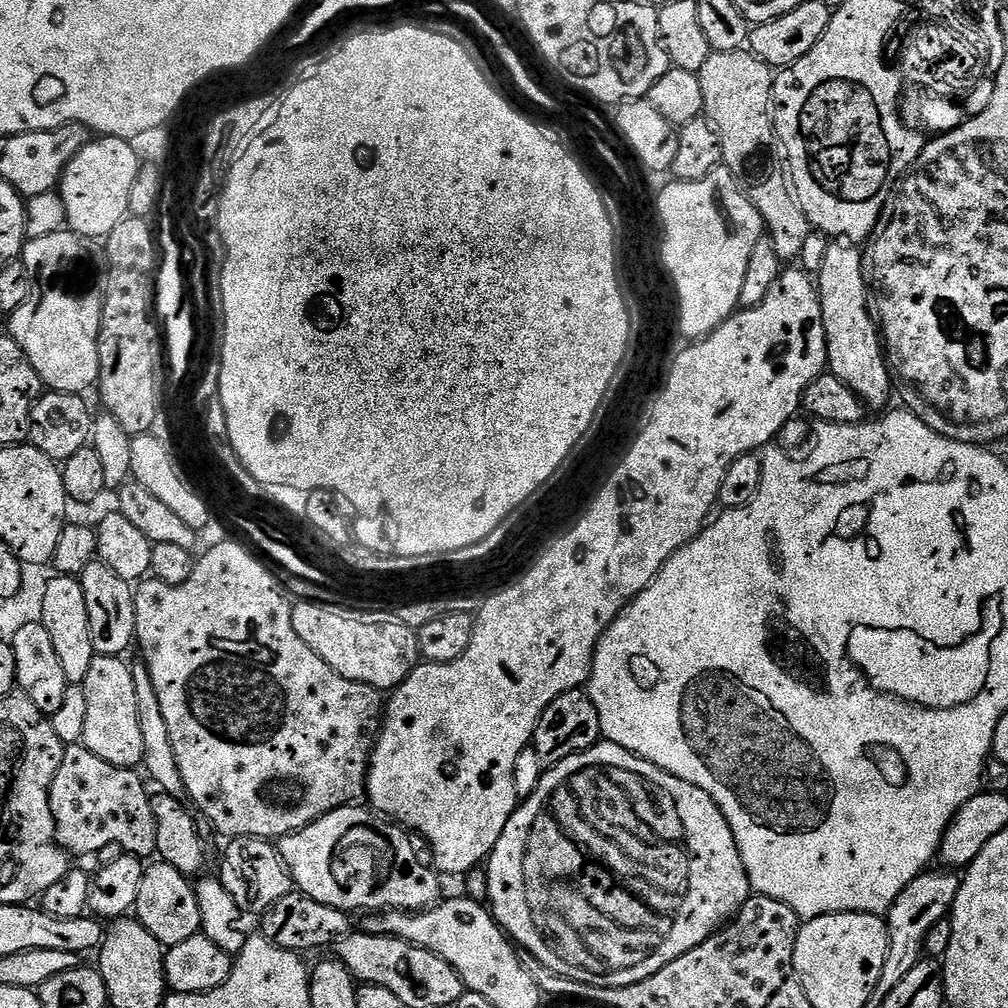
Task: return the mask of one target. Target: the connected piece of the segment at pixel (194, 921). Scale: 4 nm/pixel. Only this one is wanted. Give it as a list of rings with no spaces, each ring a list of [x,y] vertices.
[[[156,862],[153,868],[152,865],[145,867],[134,916],[143,928],[150,930],[150,934],[154,934],[154,938],[158,938],[158,942],[165,946],[186,942],[186,938],[194,938],[200,932],[200,911],[195,887],[189,877],[163,862]]]

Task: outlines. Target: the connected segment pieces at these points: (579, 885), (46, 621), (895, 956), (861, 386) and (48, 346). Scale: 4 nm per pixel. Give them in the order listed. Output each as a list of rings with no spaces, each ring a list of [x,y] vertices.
[[[601,742],[590,750],[574,754],[562,762],[551,765],[545,771],[536,789],[523,797],[522,803],[506,822],[502,838],[498,838],[492,855],[486,861],[487,868],[486,904],[491,911],[492,919],[523,951],[525,948],[542,967],[549,968],[547,971],[551,975],[595,988],[621,988],[658,974],[662,966],[674,962],[674,958],[694,950],[699,944],[706,942],[706,938],[719,932],[740,911],[750,895],[746,866],[742,866],[742,854],[738,854],[734,834],[722,810],[718,810],[714,798],[710,798],[706,790],[690,786],[690,782],[679,780],[678,777],[662,771],[630,750],[607,742]]]
[[[59,574],[53,577],[44,588],[38,620],[50,633],[54,651],[58,653],[58,659],[62,662],[62,670],[68,683],[83,685],[86,673],[90,671],[90,662],[94,662],[96,657],[94,642],[90,642],[90,613],[86,610],[86,594],[77,577]]]
[[[925,870],[920,873],[902,894],[888,907],[886,919],[888,921],[888,953],[886,954],[886,966],[882,966],[882,978],[878,978],[878,986],[874,986],[874,994],[871,1003],[879,1006],[886,1002],[890,990],[914,970],[914,966],[925,955],[924,940],[930,934],[930,930],[940,920],[945,919],[952,911],[952,903],[960,889],[961,877],[952,870],[939,870],[932,872]]]
[[[846,242],[831,243],[827,248],[822,266],[816,273],[817,292],[822,306],[823,329],[826,331],[827,340],[828,363],[826,368],[831,375],[846,382],[846,386],[850,386],[850,390],[854,390],[854,394],[858,394],[865,409],[884,407],[887,409],[889,407],[889,405],[887,406],[888,399],[894,396],[894,388],[892,392],[893,373],[890,368],[890,373],[888,373],[888,368],[884,365],[886,352],[882,347],[882,338],[877,323],[870,311],[869,294],[864,280],[863,253],[855,248],[857,248],[855,245]]]
[[[48,232],[27,241],[22,259],[32,272],[32,293],[18,310],[8,317],[7,331],[22,346],[30,366],[38,370],[38,378],[45,389],[53,392],[87,393],[87,388],[100,379],[100,323],[104,309],[104,290],[108,287],[106,252],[88,236],[76,232]]]

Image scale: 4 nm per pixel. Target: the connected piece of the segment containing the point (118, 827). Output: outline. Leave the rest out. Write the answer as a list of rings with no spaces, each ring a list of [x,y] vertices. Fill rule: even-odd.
[[[83,743],[67,745],[62,766],[58,766],[58,774],[54,774],[54,782],[50,786],[50,810],[56,819],[57,844],[73,857],[91,857],[98,850],[102,850],[102,846],[111,844],[120,845],[125,853],[134,856],[151,857],[156,847],[156,823],[152,796],[147,787],[149,785],[139,771],[110,766],[110,762],[102,762],[102,758],[84,747]]]

